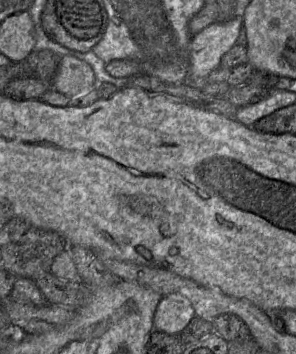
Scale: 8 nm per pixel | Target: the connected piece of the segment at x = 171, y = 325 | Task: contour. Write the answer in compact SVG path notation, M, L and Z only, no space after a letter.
M169 294L160 300L154 314L154 330L179 335L195 317L191 302L181 294Z

